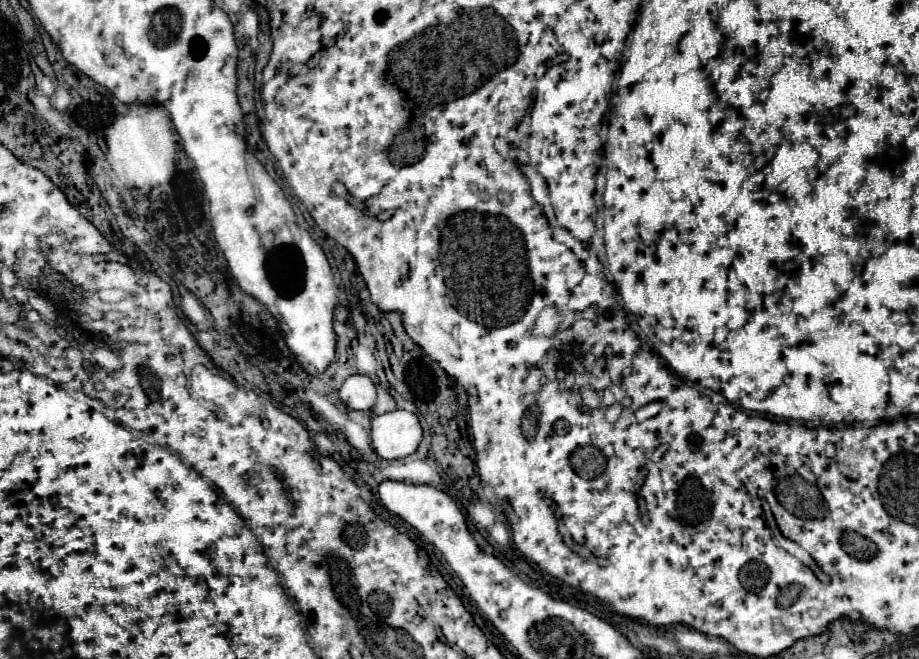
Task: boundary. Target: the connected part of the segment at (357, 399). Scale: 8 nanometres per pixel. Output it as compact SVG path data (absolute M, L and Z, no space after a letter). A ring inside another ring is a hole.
M352 375L340 387L340 399L356 411L370 411L376 405L376 385L366 375Z

